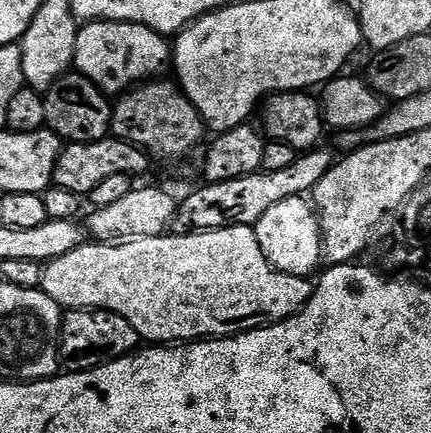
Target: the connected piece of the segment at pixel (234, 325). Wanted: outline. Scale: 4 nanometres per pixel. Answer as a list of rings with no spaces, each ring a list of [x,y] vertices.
[[[233,226],[232,228],[224,228],[223,230],[204,230],[196,234],[176,234],[171,233],[169,236],[161,238],[133,238],[131,242],[115,242],[113,244],[83,244],[78,246],[72,252],[68,252],[59,258],[53,258],[51,262],[45,263],[42,271],[42,285],[40,287],[48,296],[52,296],[52,300],[56,300],[56,304],[65,308],[66,310],[111,310],[120,316],[124,316],[124,320],[128,320],[128,324],[132,324],[132,328],[136,328],[139,339],[145,340],[150,344],[189,344],[195,340],[209,340],[212,338],[229,338],[231,334],[244,334],[247,330],[259,330],[261,326],[270,326],[273,322],[283,322],[285,318],[291,318],[293,314],[298,314],[308,304],[308,300],[314,294],[314,286],[311,279],[301,278],[298,275],[288,275],[284,271],[278,270],[265,259],[264,252],[257,243],[257,236],[255,236],[253,229],[248,226]]]

